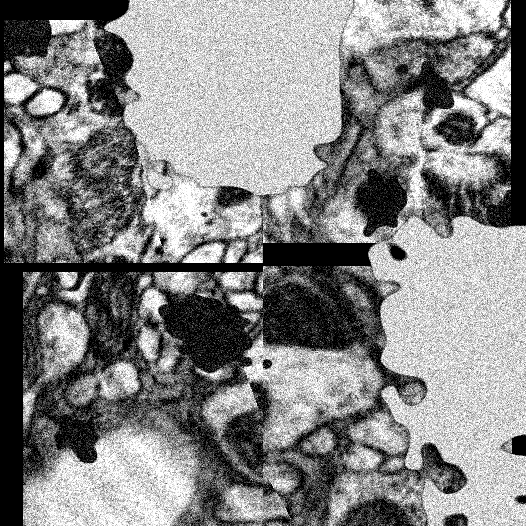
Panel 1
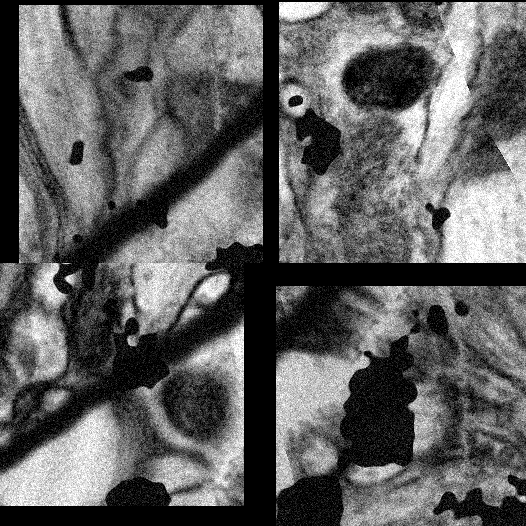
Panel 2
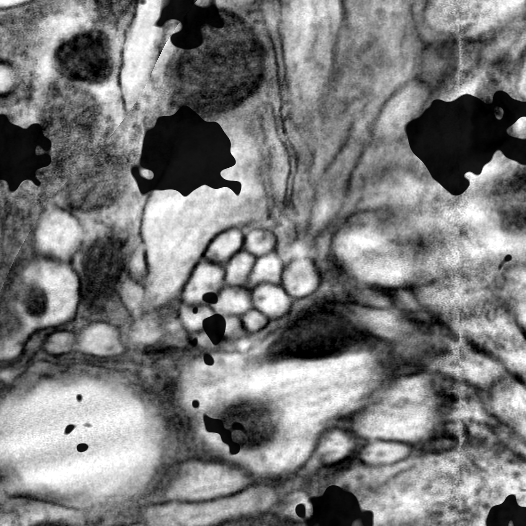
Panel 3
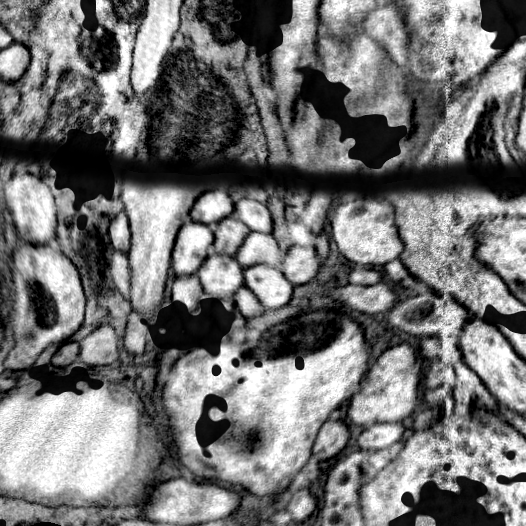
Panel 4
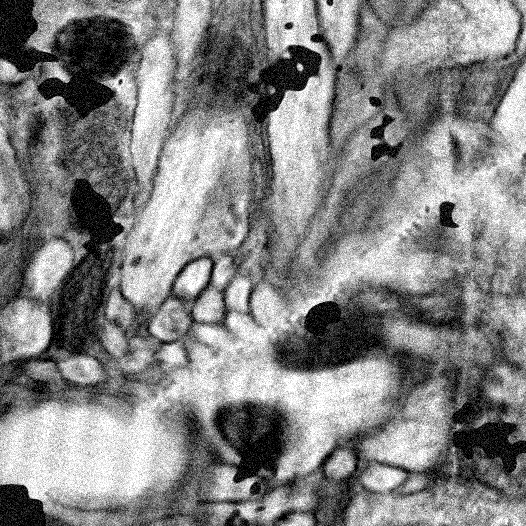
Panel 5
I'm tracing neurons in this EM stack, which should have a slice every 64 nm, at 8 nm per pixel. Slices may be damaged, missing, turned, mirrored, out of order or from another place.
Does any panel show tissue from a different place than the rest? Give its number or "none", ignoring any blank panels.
none

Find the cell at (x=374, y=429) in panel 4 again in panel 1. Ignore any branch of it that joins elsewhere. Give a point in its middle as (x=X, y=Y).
(x=359, y=458)

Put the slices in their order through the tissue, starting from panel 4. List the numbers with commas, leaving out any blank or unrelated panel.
4, 3, 2, 5, 1

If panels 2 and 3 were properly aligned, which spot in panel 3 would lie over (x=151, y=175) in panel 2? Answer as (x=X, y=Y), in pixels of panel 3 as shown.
(x=386, y=129)

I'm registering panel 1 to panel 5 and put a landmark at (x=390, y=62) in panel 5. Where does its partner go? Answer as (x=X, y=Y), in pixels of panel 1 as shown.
(x=355, y=24)

